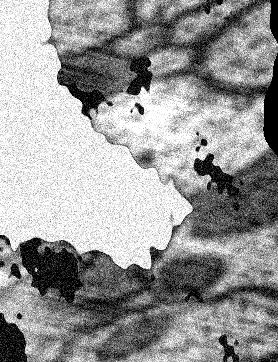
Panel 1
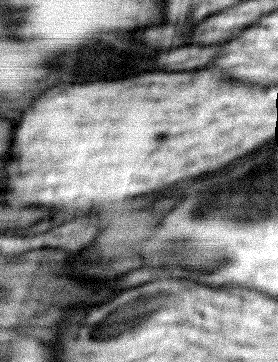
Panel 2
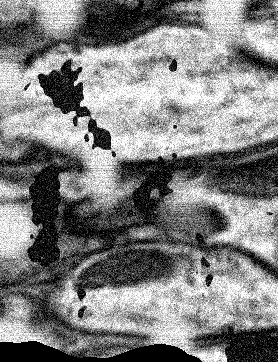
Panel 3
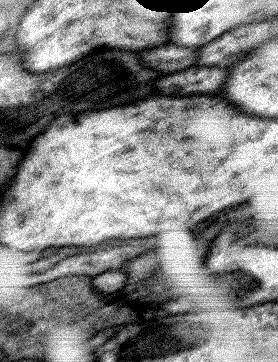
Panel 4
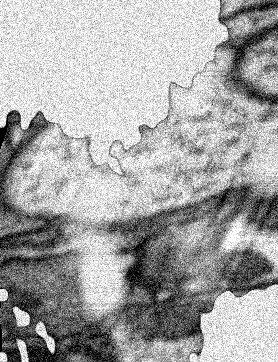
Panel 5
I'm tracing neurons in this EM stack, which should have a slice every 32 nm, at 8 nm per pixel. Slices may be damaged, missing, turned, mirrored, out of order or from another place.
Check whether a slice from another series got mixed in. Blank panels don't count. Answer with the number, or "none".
none

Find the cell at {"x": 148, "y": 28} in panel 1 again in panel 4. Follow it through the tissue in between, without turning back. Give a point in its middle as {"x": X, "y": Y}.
{"x": 167, "y": 60}

